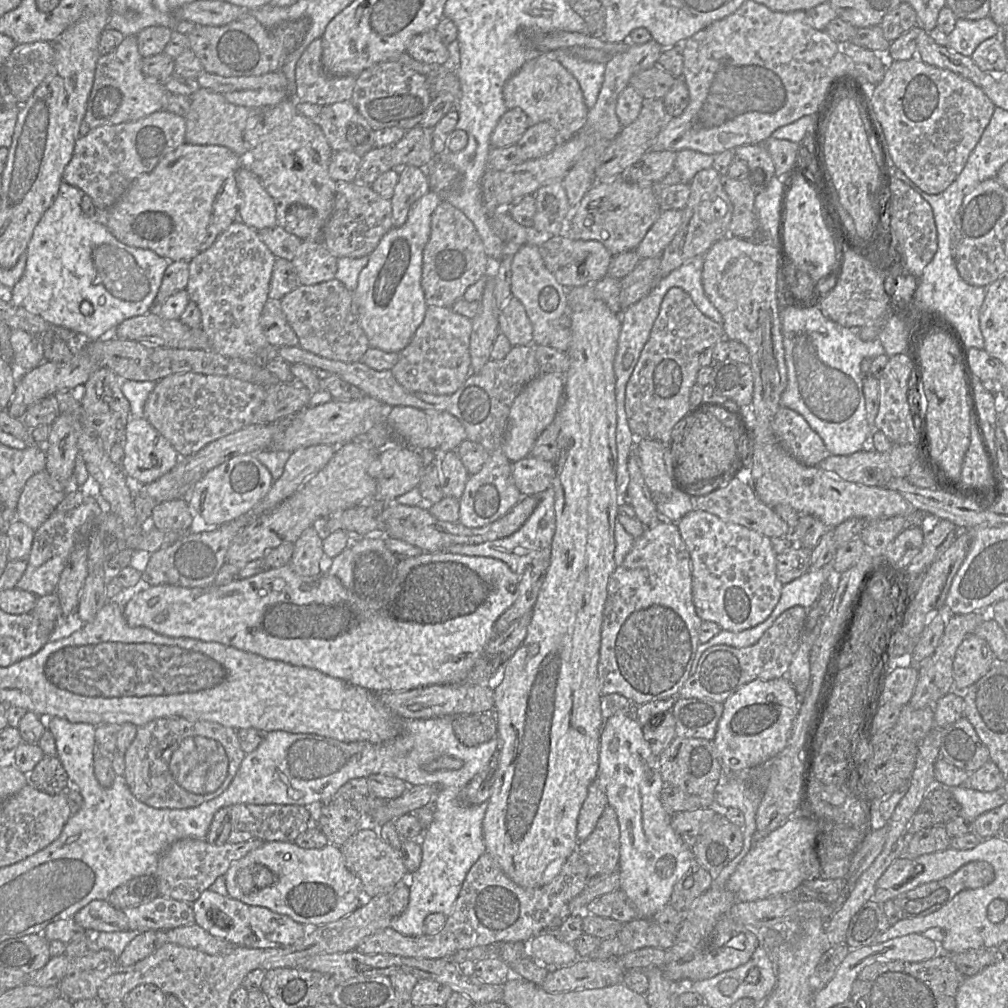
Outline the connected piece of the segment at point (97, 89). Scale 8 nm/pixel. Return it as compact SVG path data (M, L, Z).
M136 36L125 37L116 49L98 59L86 113L80 124L80 136L100 126L136 121L164 108L168 92L163 83L145 77L142 59Z

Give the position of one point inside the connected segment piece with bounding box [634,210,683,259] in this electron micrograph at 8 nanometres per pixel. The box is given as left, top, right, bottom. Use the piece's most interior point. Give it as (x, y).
(662, 232)

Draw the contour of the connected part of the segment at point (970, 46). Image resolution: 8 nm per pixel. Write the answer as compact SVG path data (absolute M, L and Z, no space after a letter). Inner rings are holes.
M990 16L976 21L957 19L953 31L948 35L946 47L971 57L980 43L999 34L1001 29Z

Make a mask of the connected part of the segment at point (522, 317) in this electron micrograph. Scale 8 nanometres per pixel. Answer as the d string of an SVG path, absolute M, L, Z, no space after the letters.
M511 296L499 314L499 331L512 346L533 344L533 328L522 303Z

